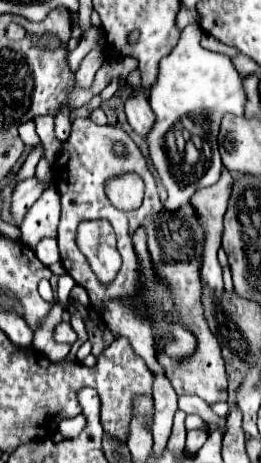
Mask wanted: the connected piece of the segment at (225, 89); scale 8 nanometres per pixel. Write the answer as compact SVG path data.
M187 26L181 32L179 44L173 48L173 52L161 60L159 78L151 88L149 104L157 116L157 122L155 122L155 126L147 138L151 160L153 160L159 176L161 176L163 186L169 192L169 198L165 202L165 210L177 210L189 202L189 198L195 194L195 190L215 184L219 180L223 164L219 162L217 146L213 146L209 142L209 148L205 150L205 154L209 154L209 156L203 154L201 162L195 162L193 166L181 166L181 182L179 182L179 178L173 176L173 172L171 172L171 160L167 158L167 152L165 152L165 134L169 132L169 128L175 122L179 122L187 114L207 114L209 128L211 128L211 134L215 138L219 124L221 124L221 118L225 114L235 114L235 116L243 114L243 108L245 108L243 76L237 72L237 68L233 66L229 56L209 52L209 50L199 46L199 26Z

